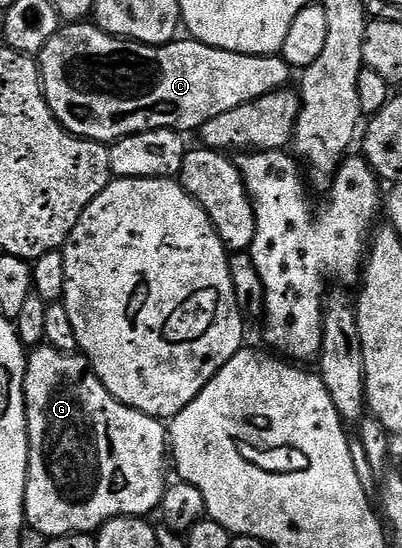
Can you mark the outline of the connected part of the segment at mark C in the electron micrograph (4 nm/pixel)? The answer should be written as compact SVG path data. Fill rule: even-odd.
M73 21L68 25L62 25L55 33L55 37L51 37L51 41L47 41L47 45L41 50L39 66L41 68L41 84L45 86L45 100L51 109L51 113L55 113L57 120L72 135L78 135L80 139L90 139L92 143L104 143L106 145L112 145L119 139L125 139L128 135L138 135L144 131L154 131L155 129L171 129L182 133L196 132L207 121L211 121L211 117L219 117L219 113L231 113L231 109L239 109L239 105L247 105L273 91L288 88L290 86L289 74L291 74L289 64L281 58L280 54L248 55L247 53L231 53L223 49L215 49L211 45L201 43L198 39L192 37L181 37L172 43L164 43L162 47L152 47L146 43L136 43L130 39L120 39L114 35L109 35L89 21Z

